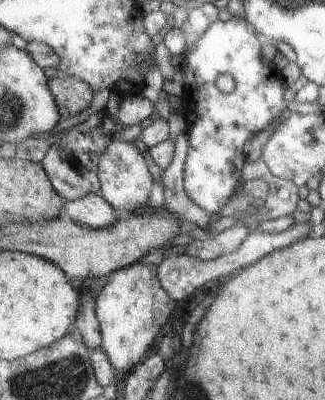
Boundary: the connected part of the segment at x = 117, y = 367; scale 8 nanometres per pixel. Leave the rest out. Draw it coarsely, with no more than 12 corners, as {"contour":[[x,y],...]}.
{"contour":[[154,264],[110,272],[95,297],[115,372],[148,355],[179,303]]}

